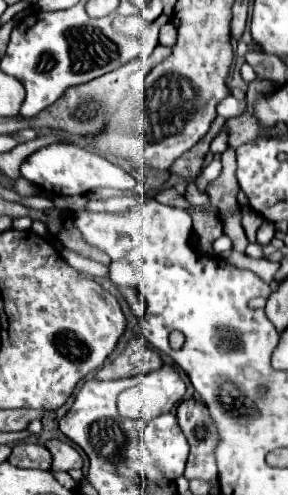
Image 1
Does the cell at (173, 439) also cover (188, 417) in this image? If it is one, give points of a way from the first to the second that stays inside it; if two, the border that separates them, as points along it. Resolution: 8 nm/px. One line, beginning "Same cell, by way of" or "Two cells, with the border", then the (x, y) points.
Two cells, with the border (177, 416), (180, 428), (189, 444), (189, 456), (185, 465), (184, 475)

